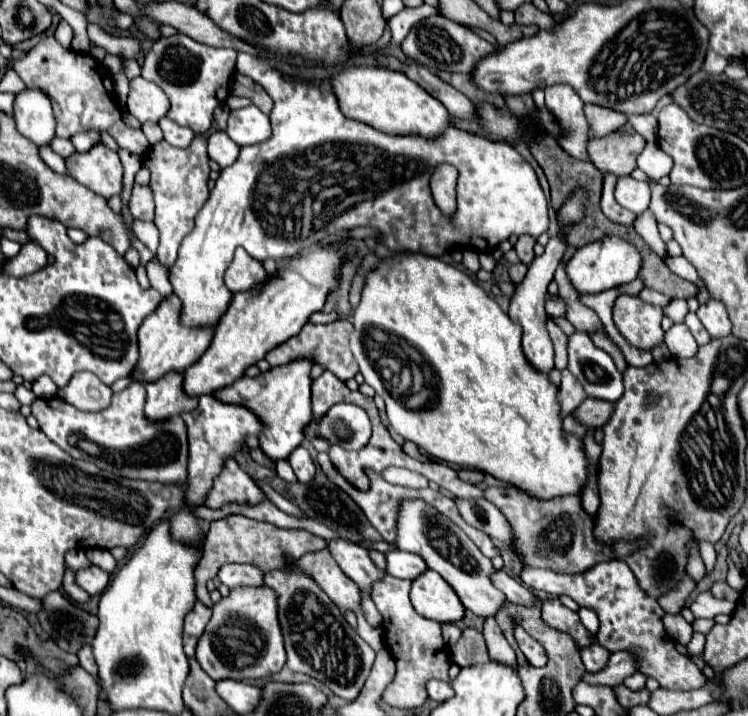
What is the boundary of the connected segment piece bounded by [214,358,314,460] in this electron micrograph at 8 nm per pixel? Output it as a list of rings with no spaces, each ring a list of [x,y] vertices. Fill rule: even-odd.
[[[298,358],[284,366],[270,368],[268,372],[262,372],[256,378],[244,376],[236,380],[232,386],[226,386],[226,390],[218,390],[214,396],[228,404],[244,404],[254,414],[258,414],[258,418],[264,424],[264,432],[258,438],[264,454],[272,460],[288,458],[290,452],[298,448],[304,440],[302,430],[312,420],[312,366],[314,362],[310,358]]]

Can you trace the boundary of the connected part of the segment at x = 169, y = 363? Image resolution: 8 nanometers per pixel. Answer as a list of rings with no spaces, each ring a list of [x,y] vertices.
[[[172,294],[170,298],[162,300],[158,310],[142,322],[142,326],[138,330],[140,358],[138,358],[136,368],[130,372],[130,378],[134,382],[148,384],[148,382],[156,382],[158,378],[166,376],[168,372],[184,372],[210,346],[210,340],[214,334],[212,328],[184,328],[184,326],[180,326],[178,316],[180,316],[180,300]]]

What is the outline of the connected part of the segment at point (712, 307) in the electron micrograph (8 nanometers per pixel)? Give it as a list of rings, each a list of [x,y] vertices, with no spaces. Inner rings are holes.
[[[710,298],[704,306],[698,308],[696,314],[712,338],[724,338],[732,332],[732,324],[728,320],[728,314],[722,302]]]

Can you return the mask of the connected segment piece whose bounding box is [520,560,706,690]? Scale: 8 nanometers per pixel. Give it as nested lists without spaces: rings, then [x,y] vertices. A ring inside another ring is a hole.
[[[614,560],[600,562],[580,574],[558,574],[546,568],[524,566],[520,578],[528,588],[544,590],[546,594],[552,596],[566,594],[574,598],[580,606],[596,610],[600,618],[600,630],[596,634],[598,642],[610,652],[616,650],[636,652],[640,656],[638,670],[644,672],[646,676],[654,676],[662,688],[696,690],[706,684],[706,676],[702,674],[702,670],[692,662],[690,656],[682,656],[674,648],[672,638],[666,636],[662,626],[664,610],[658,606],[656,598],[648,598],[648,594],[642,594],[642,590],[638,590],[634,572],[626,566],[626,562],[614,562]]]

